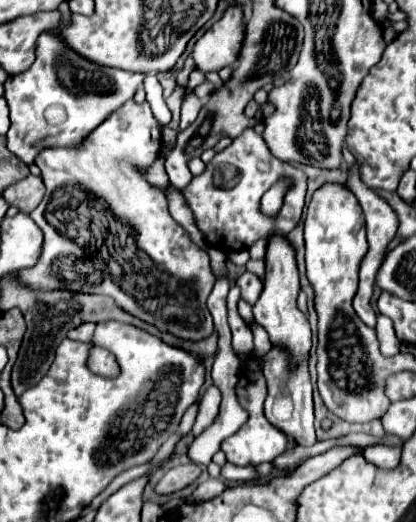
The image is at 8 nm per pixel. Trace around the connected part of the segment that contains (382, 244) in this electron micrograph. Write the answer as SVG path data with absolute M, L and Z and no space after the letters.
M353 163L351 167L345 169L347 173L347 187L355 193L355 197L359 199L359 205L365 213L365 229L367 229L367 239L369 239L369 253L365 255L363 263L361 263L361 271L359 271L359 289L357 289L357 295L353 299L353 309L355 313L359 315L359 319L367 325L367 327L375 327L375 311L371 309L369 301L371 301L371 295L373 295L373 285L375 285L375 273L383 261L383 255L385 255L385 247L389 245L389 241L395 237L397 233L397 215L393 213L393 209L375 193L371 191L363 179L361 179L361 173L359 173L359 165Z

